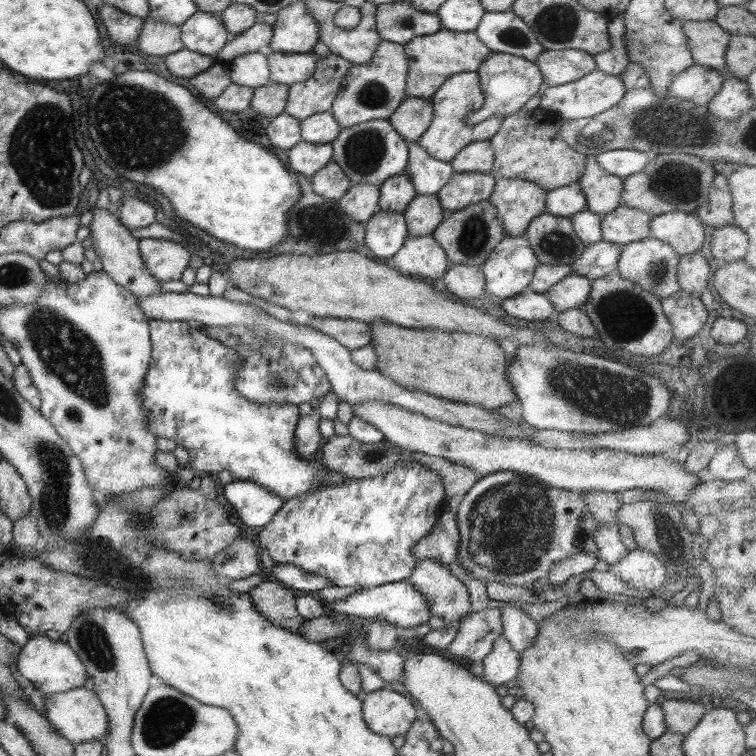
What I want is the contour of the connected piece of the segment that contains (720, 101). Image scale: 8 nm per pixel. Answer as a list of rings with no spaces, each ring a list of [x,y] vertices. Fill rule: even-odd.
[[[735,77],[725,78],[719,92],[705,106],[706,111],[721,120],[737,120],[753,109],[748,84]]]

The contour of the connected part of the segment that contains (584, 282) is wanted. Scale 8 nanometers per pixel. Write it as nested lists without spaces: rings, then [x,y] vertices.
[[[574,272],[556,282],[545,294],[556,311],[581,308],[588,299],[590,281]]]

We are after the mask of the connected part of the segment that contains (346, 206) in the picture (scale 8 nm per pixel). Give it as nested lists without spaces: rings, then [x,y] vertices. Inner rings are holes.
[[[351,184],[338,200],[343,214],[365,224],[378,211],[378,187],[372,184]]]

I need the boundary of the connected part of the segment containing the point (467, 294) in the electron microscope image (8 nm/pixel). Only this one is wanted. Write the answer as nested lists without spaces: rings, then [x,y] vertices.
[[[449,265],[442,280],[447,292],[455,294],[462,302],[479,303],[486,294],[484,276],[480,273],[479,266]]]

